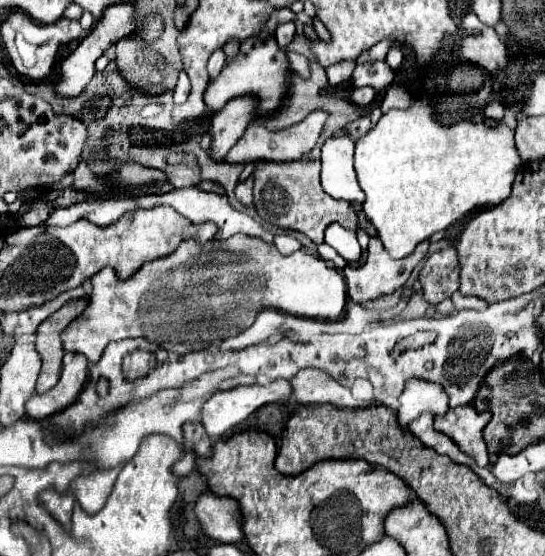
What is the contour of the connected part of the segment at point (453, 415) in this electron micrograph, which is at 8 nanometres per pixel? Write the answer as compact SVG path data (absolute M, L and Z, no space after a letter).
M461 405L449 409L443 417L435 417L435 429L449 435L461 451L471 455L479 467L487 467L487 447L483 439L483 429L489 423L491 413L479 413L471 405Z

